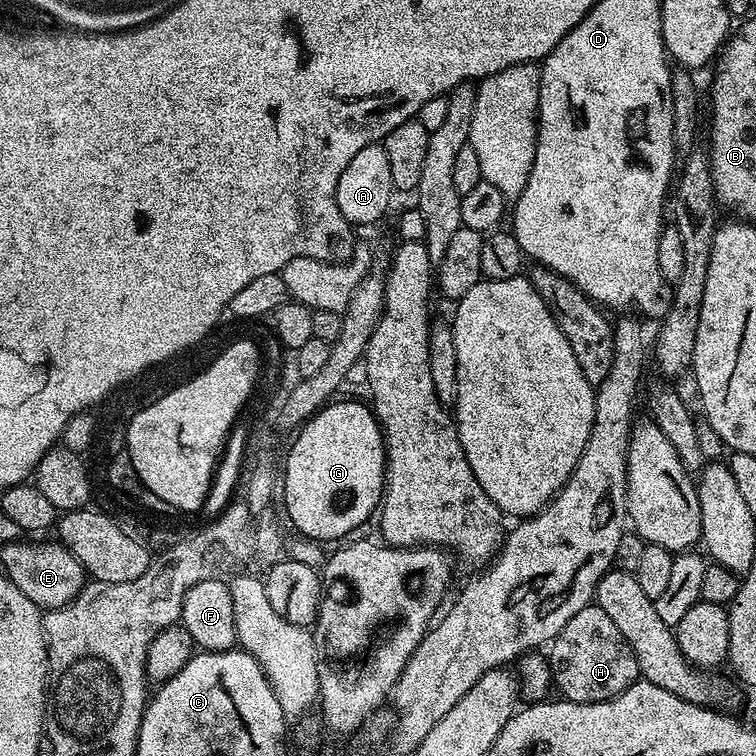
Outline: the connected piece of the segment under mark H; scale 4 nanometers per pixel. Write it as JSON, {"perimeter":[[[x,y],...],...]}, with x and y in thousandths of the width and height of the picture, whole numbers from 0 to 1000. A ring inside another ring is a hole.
{"perimeter":[[[787,796],[778,799],[735,840],[722,862],[725,882],[730,886],[734,914],[747,926],[796,929],[810,926],[823,913],[848,898],[847,882],[839,870],[839,860],[823,844],[817,828]]]}

